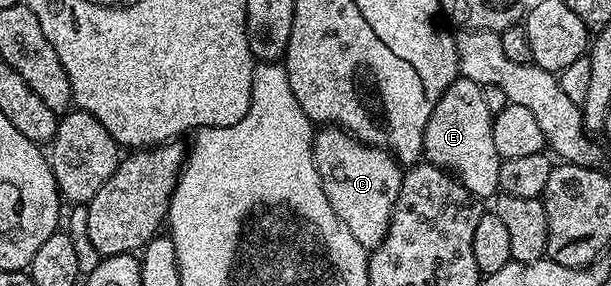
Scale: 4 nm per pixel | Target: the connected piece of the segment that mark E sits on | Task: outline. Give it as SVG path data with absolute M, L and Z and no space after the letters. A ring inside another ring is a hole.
M459 76L432 108L422 133L425 161L458 179L458 183L478 200L490 200L499 193L498 177L502 158L496 152L496 144L492 144L490 133L493 123L493 117L484 104L482 87Z

